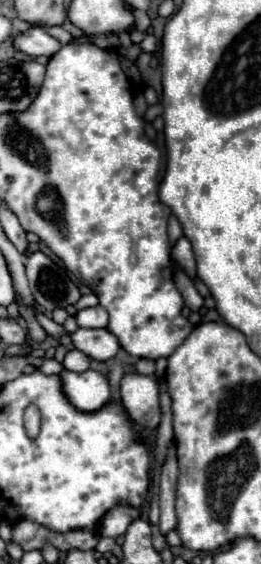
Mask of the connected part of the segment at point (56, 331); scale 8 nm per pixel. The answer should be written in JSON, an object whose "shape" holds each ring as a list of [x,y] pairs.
{"shape":[[[37,313],[37,321],[39,321],[41,327],[45,329],[45,333],[49,333],[49,335],[61,335],[61,333],[65,331],[59,323],[55,323],[53,319],[49,319],[49,317],[45,317],[45,315],[39,315],[39,313]]]}

